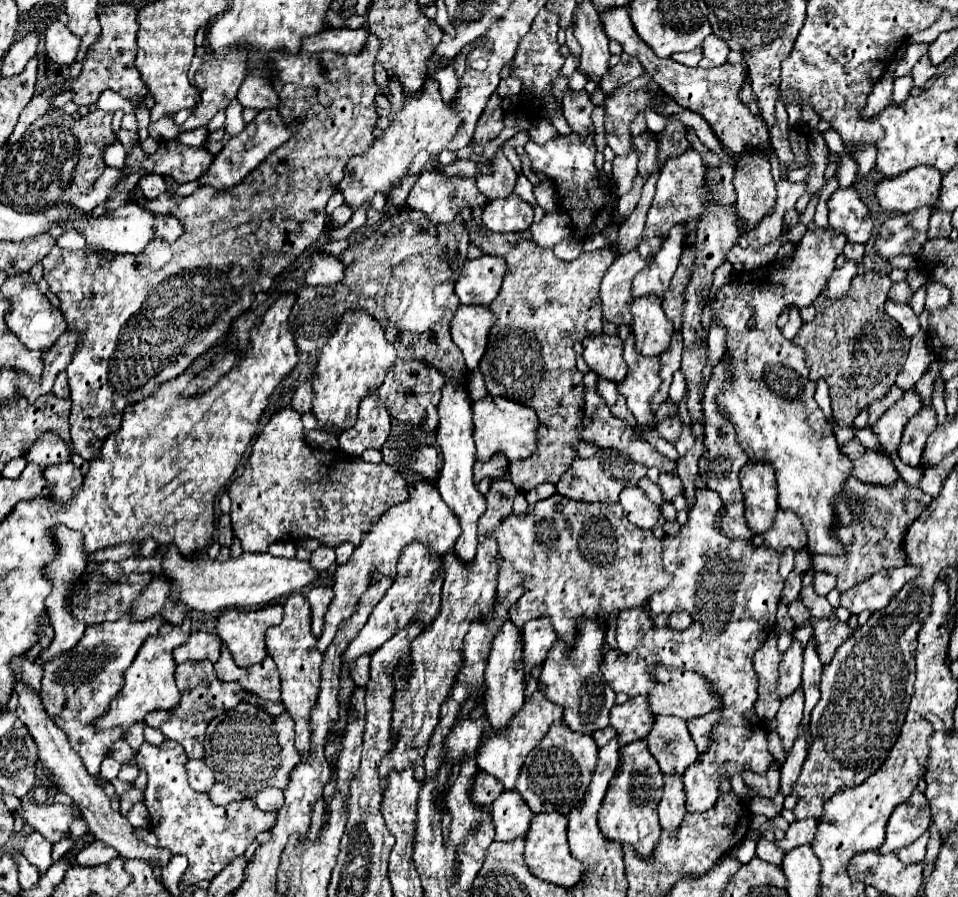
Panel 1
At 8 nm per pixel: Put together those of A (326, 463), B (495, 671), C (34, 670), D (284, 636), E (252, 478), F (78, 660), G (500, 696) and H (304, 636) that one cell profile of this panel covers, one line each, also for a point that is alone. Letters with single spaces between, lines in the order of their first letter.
A E
B G
C
D H
F

